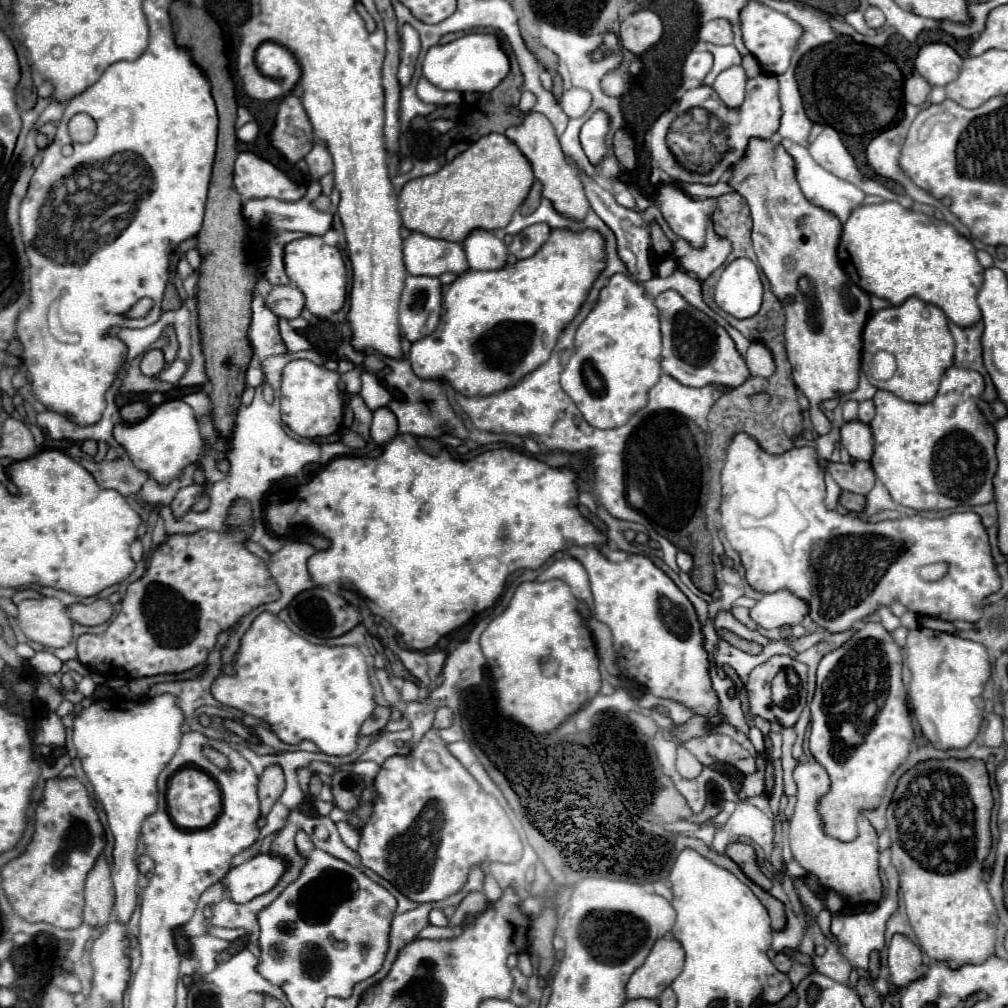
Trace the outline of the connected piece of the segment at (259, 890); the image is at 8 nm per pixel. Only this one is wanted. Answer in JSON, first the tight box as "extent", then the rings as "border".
{"extent":[220,854,284,904],"border":[[[258,854],[256,858],[234,866],[220,880],[228,890],[230,898],[238,904],[250,902],[252,898],[272,890],[284,872],[284,860],[270,854]]]}

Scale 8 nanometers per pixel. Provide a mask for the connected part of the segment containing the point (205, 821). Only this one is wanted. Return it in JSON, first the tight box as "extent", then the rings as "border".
{"extent":[166,768,222,830],"border":[[[198,768],[178,770],[170,778],[166,800],[168,800],[168,812],[170,812],[172,820],[184,830],[206,828],[218,818],[218,812],[222,812],[222,798],[220,798],[218,784],[206,772],[202,772]]]}

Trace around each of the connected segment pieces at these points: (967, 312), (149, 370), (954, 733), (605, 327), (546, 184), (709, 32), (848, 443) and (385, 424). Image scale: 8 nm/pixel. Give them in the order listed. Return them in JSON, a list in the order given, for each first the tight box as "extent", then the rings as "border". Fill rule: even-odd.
[{"extent":[838,202,984,326],"border":[[[898,202],[858,206],[842,226],[838,260],[844,272],[850,276],[850,280],[858,284],[858,288],[878,298],[890,300],[894,306],[900,306],[910,296],[916,296],[928,304],[942,308],[944,314],[958,326],[972,326],[980,320],[976,296],[982,286],[984,268],[976,258],[976,248],[972,246],[972,242],[956,234],[954,226],[944,220],[936,220],[932,216],[906,210]]]},{"extent":[140,350,166,376],"border":[[[150,350],[150,352],[144,354],[140,368],[142,368],[142,372],[144,372],[146,376],[156,376],[156,374],[162,372],[164,364],[166,364],[166,362],[164,362],[164,354],[162,354],[160,350]]]},{"extent":[903,628,990,750],"border":[[[916,628],[908,632],[906,638],[906,664],[903,674],[908,674],[908,706],[920,724],[924,738],[938,750],[962,750],[974,742],[984,720],[984,684],[990,678],[990,660],[986,648],[972,644],[956,634],[944,634],[928,628]]]},{"extent":[560,274,664,430],"border":[[[626,274],[610,276],[608,284],[600,290],[596,306],[580,324],[574,344],[576,344],[574,354],[560,378],[564,392],[574,400],[574,404],[578,406],[578,410],[582,412],[584,420],[590,426],[606,430],[626,424],[632,414],[636,414],[648,404],[648,390],[662,376],[660,352],[664,348],[664,342],[660,334],[660,320],[654,298],[646,292],[646,288],[640,282],[634,282],[630,276]]]},{"extent":[504,112,590,222],"border":[[[530,112],[520,126],[512,126],[504,134],[508,140],[512,140],[518,146],[518,150],[532,164],[534,176],[542,182],[542,196],[552,202],[554,210],[570,220],[578,220],[578,222],[584,220],[590,204],[586,200],[586,194],[584,194],[584,188],[580,182],[580,172],[574,164],[566,164],[566,156],[560,148],[560,142],[556,138],[556,132],[554,132],[550,120],[546,120],[546,116],[542,116],[538,112]]]},{"extent":[698,20,732,44],"border":[[[710,20],[700,26],[698,36],[700,36],[700,40],[710,42],[710,44],[730,44],[732,28],[726,20]]]},{"extent":[840,422,874,460],"border":[[[846,422],[840,430],[840,444],[848,450],[852,460],[870,460],[874,444],[870,426],[862,422]]]},{"extent":[370,408,398,446],"border":[[[390,408],[376,410],[374,420],[372,420],[372,428],[370,428],[372,440],[378,446],[382,446],[382,444],[390,442],[396,434],[398,434],[398,422],[396,422],[396,416],[390,412]]]}]

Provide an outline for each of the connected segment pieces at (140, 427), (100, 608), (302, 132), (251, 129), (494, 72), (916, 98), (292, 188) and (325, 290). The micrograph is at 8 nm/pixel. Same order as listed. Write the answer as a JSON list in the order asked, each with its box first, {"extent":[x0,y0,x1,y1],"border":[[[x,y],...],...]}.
[{"extent":[114,400,204,486],"border":[[[184,400],[162,402],[160,406],[152,408],[152,412],[144,420],[136,424],[128,424],[128,422],[116,424],[114,440],[128,452],[132,464],[138,470],[146,472],[162,486],[168,486],[172,480],[180,478],[182,470],[188,464],[196,464],[204,446],[194,410]]]},{"extent":[68,600,112,626],"border":[[[96,600],[92,604],[72,604],[68,606],[68,614],[74,622],[84,626],[98,626],[112,616],[112,604],[108,600]]]},{"extent":[270,94,314,164],"border":[[[294,94],[282,98],[274,128],[270,132],[270,142],[290,164],[302,160],[314,146],[312,124],[300,98],[296,98]]]},{"extent":[236,122,258,143],"border":[[[248,122],[248,124],[244,124],[242,128],[236,130],[236,136],[238,136],[238,140],[242,140],[244,143],[254,141],[258,136],[258,124],[256,124],[256,122]]]},{"extent":[422,34,508,92],"border":[[[464,34],[462,38],[448,42],[444,46],[432,46],[426,52],[422,62],[422,72],[428,82],[442,90],[456,90],[456,92],[490,92],[500,80],[508,74],[508,56],[500,48],[500,42],[494,34]]]},{"extent":[904,72,932,106],"border":[[[914,72],[914,74],[906,80],[906,84],[904,84],[904,100],[910,102],[910,104],[920,106],[920,104],[926,102],[930,90],[932,90],[932,86],[926,82],[926,78],[924,78],[924,76],[918,76],[918,74]]]},{"extent":[234,152,306,202],"border":[[[240,152],[234,166],[234,186],[242,200],[276,198],[294,202],[306,194],[306,188],[294,184],[284,172],[252,152]]]},{"extent":[284,236,346,318],"border":[[[304,236],[284,246],[284,268],[290,282],[300,288],[306,298],[306,308],[318,318],[328,318],[338,312],[346,300],[346,266],[336,246],[328,246],[322,236]]]}]

